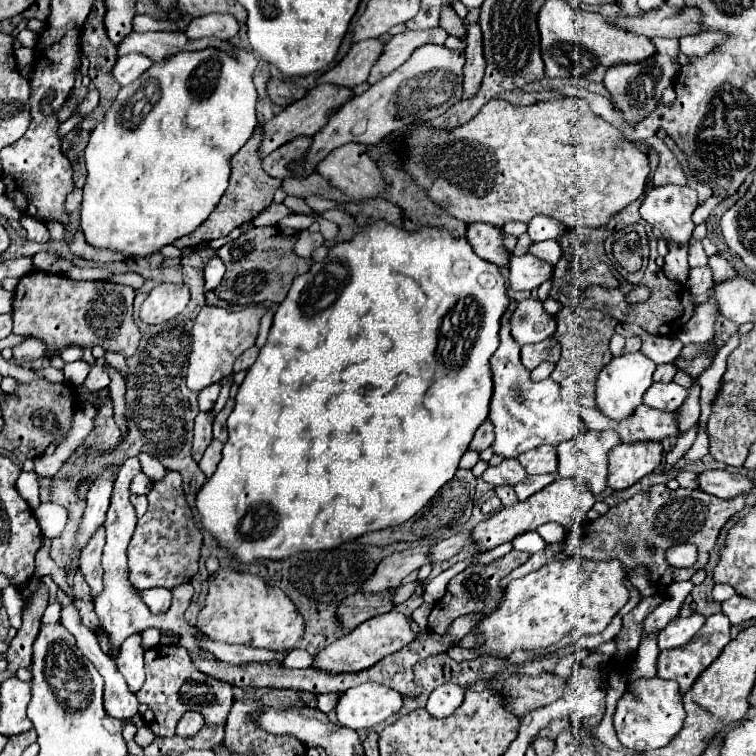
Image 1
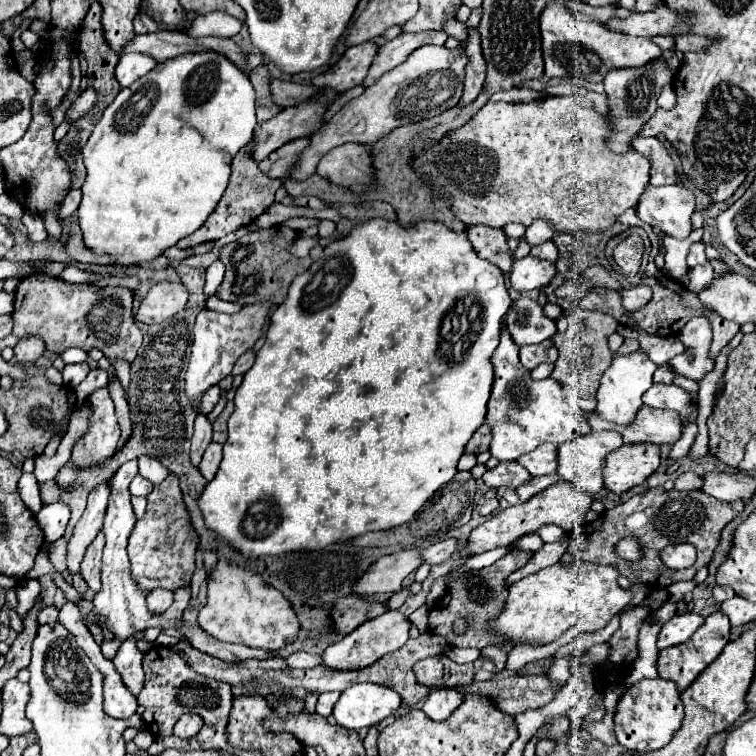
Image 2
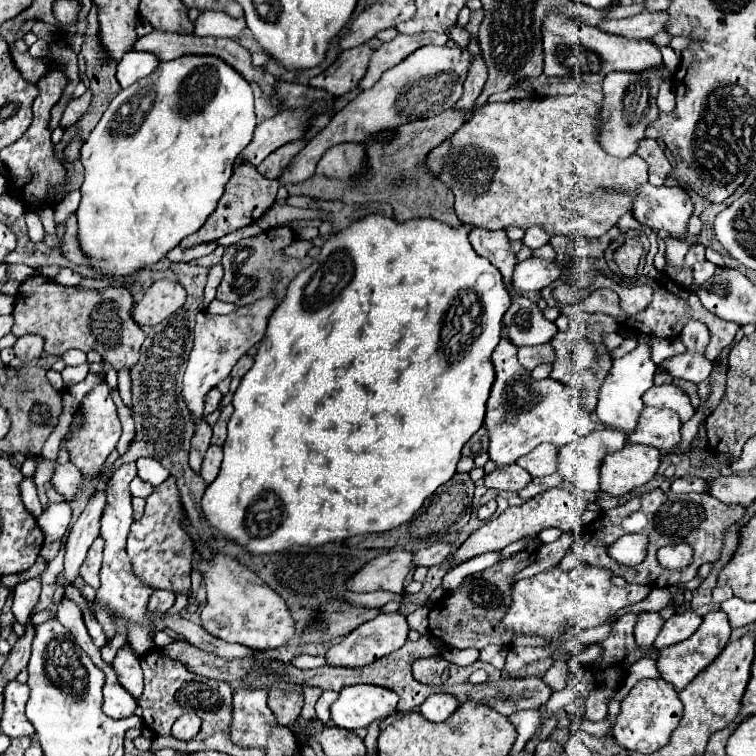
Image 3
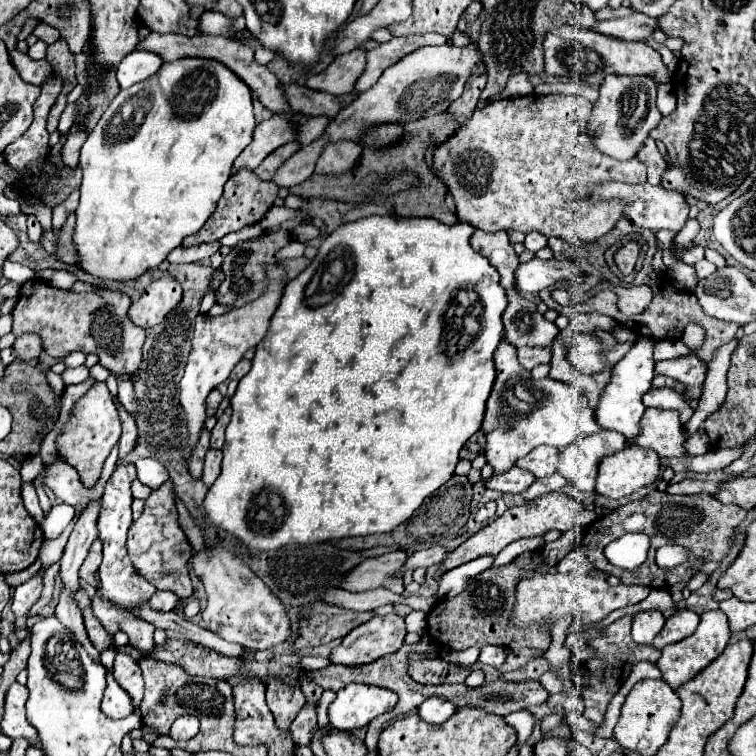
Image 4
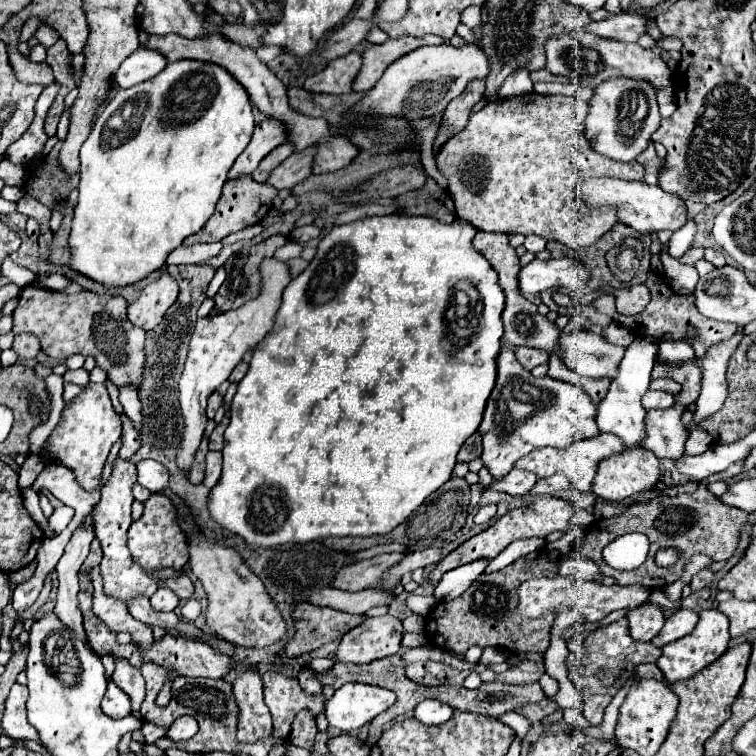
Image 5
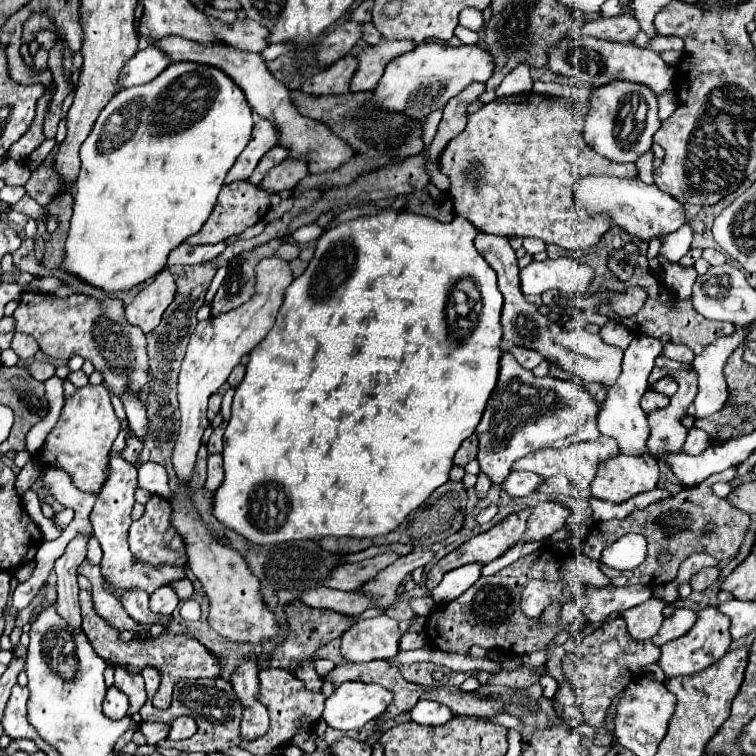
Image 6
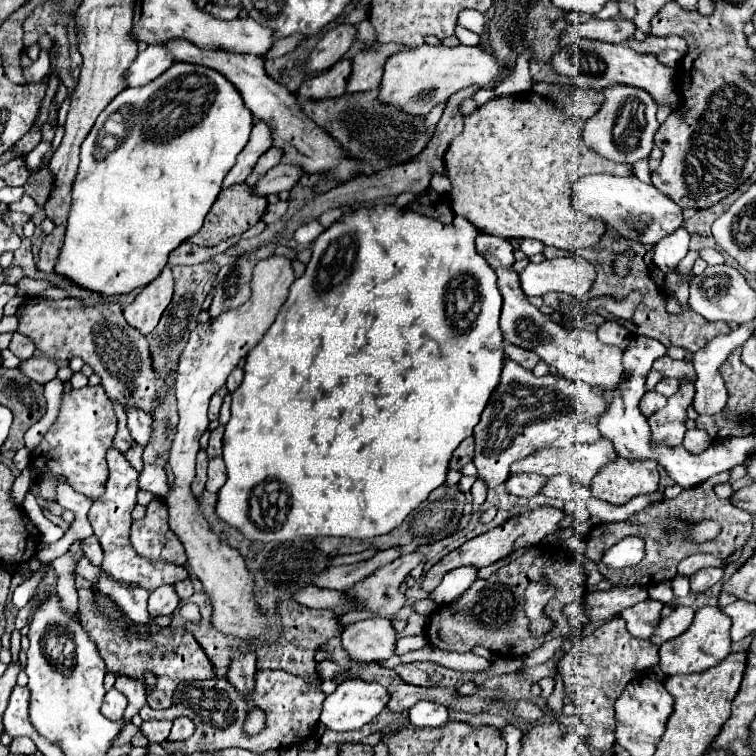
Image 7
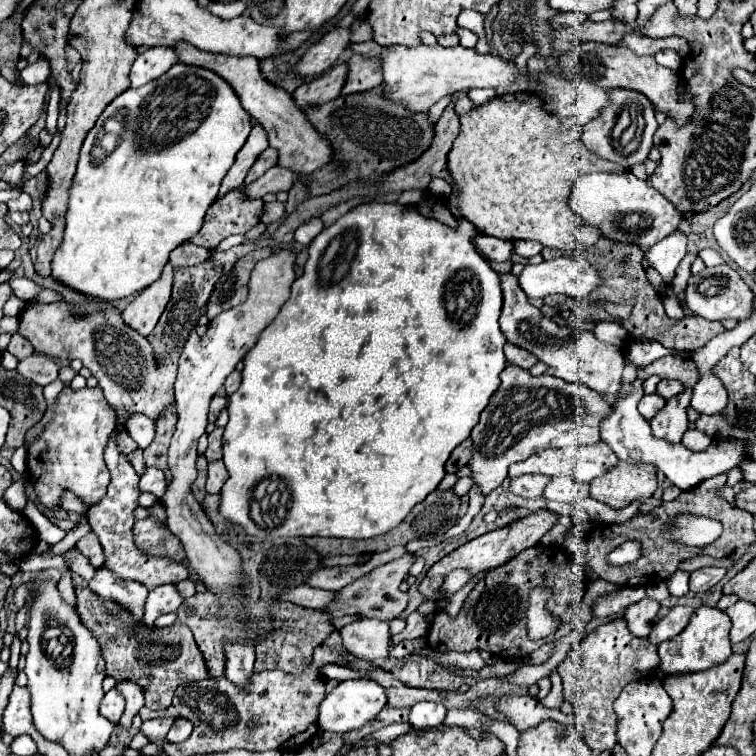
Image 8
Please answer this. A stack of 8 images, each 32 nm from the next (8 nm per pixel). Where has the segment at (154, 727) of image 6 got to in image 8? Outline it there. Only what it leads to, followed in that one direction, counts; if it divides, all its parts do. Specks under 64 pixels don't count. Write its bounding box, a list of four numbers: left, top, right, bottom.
[140,716,174,740]

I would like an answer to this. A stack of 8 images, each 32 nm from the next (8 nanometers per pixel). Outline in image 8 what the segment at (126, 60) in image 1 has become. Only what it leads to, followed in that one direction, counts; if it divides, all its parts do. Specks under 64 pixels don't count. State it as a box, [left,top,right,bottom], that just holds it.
[130,46,180,88]

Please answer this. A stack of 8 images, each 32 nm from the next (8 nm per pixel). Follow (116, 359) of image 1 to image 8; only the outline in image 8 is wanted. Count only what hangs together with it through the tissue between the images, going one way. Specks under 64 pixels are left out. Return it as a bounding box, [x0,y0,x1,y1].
[126,416,156,448]

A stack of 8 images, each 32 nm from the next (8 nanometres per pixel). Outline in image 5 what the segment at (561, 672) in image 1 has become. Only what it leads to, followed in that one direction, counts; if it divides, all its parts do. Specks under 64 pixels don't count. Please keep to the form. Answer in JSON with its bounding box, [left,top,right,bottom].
[540,674,558,698]

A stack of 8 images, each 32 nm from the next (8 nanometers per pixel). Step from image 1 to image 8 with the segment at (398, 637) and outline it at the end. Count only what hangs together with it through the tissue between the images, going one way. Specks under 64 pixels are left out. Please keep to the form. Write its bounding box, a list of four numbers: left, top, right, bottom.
[340,620,390,660]

